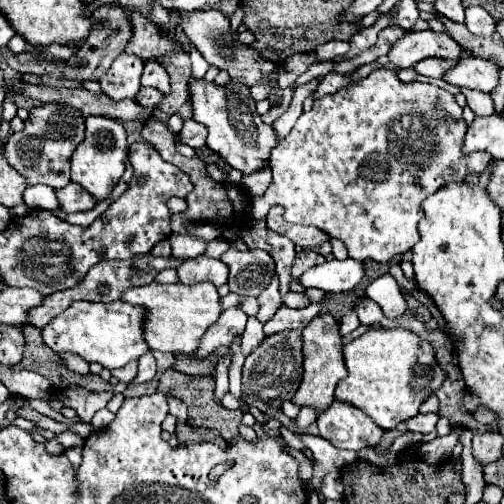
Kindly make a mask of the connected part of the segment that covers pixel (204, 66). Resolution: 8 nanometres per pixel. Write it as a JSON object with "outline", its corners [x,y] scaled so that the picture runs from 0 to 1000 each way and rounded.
{"outline":[[[381,101],[381,153],[405,153],[405,145],[413,141],[413,125],[405,117],[405,109],[397,101]]]}

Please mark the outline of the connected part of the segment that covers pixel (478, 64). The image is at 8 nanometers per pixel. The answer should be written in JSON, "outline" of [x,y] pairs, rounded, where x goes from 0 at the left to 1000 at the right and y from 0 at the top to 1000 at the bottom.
{"outline":[[[913,117],[901,137],[877,153],[893,169],[948,177],[956,185],[976,185],[992,169],[992,137],[968,117]]]}

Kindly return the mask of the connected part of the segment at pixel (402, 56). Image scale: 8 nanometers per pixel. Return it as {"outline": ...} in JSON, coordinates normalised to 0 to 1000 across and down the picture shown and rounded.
{"outline":[[[845,58],[802,65],[770,105],[774,125],[798,137],[821,133],[829,121],[849,113],[913,113],[913,89],[885,65]]]}

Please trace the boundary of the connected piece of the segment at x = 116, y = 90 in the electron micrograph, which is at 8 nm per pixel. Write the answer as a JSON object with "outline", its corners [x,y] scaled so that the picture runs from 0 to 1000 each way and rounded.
{"outline":[[[238,105],[214,145],[198,157],[202,181],[226,200],[270,192],[278,181],[278,149],[286,121],[262,105]]]}

